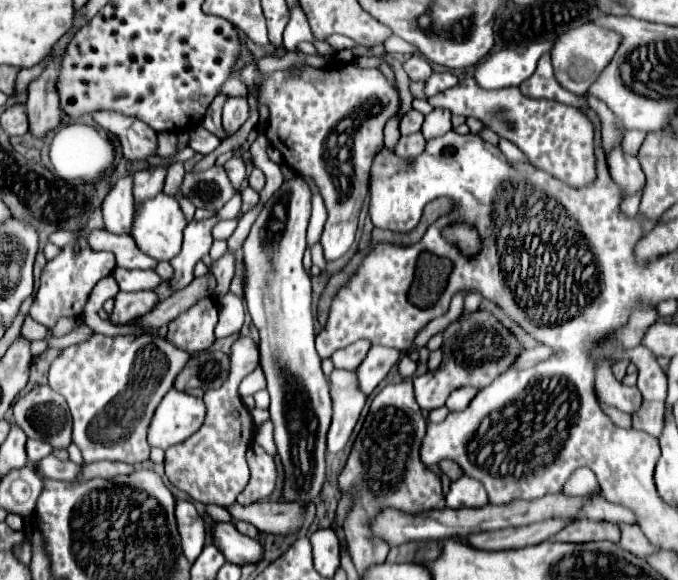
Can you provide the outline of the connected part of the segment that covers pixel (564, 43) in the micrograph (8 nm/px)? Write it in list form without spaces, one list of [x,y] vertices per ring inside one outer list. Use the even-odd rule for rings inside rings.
[[[588,22],[588,24],[582,24],[578,28],[564,32],[562,36],[556,38],[552,52],[550,52],[556,80],[566,90],[584,96],[588,92],[588,86],[592,86],[592,82],[596,82],[596,76],[602,74],[604,66],[608,66],[608,62],[616,54],[620,42],[622,42],[620,34],[616,34],[614,30],[608,30],[604,26],[598,26],[594,22]],[[592,74],[594,74],[594,80],[592,80]]]

